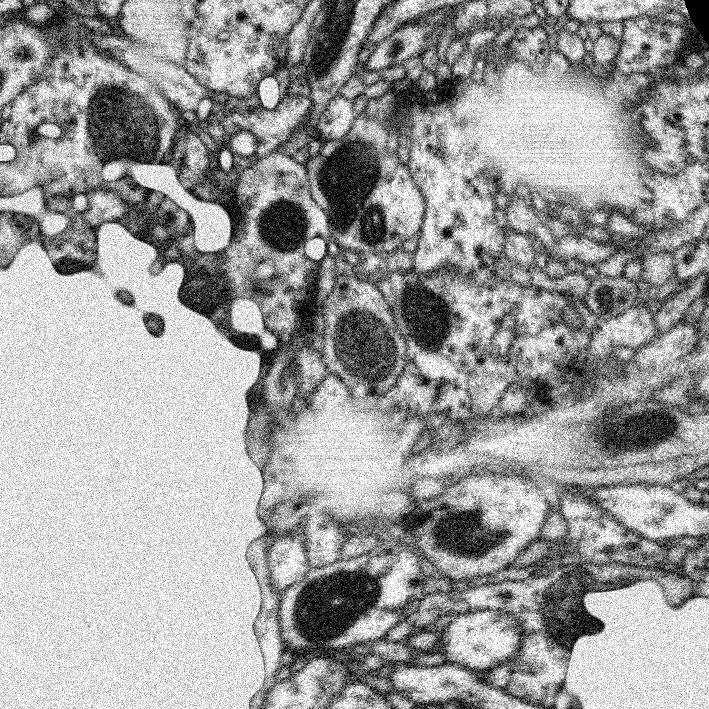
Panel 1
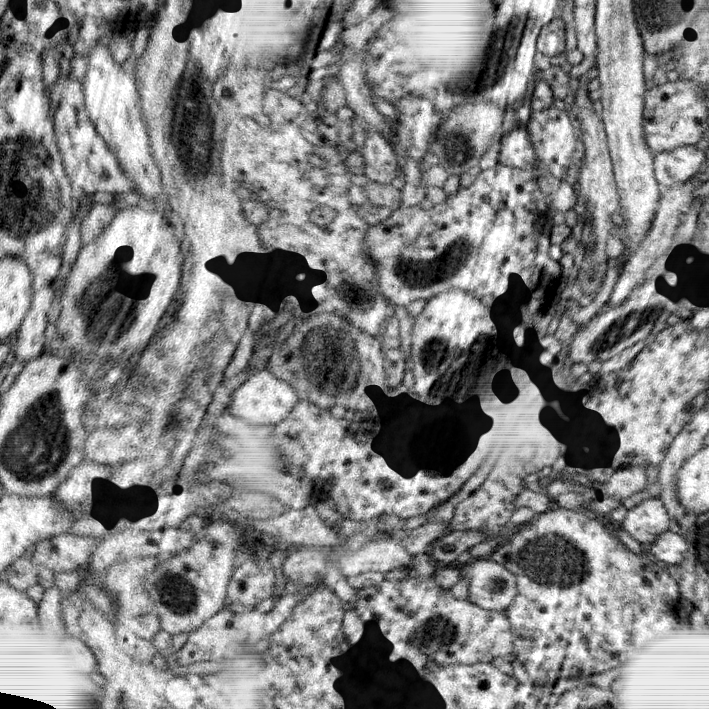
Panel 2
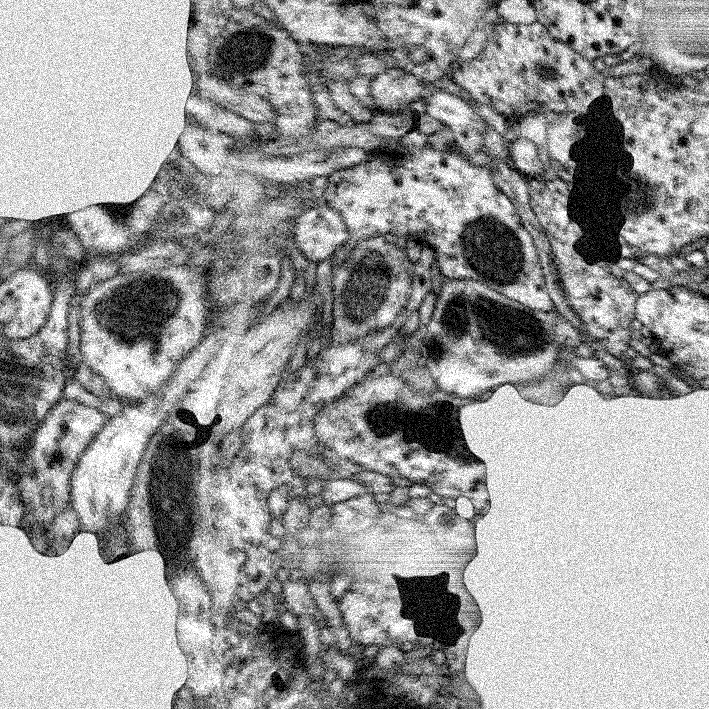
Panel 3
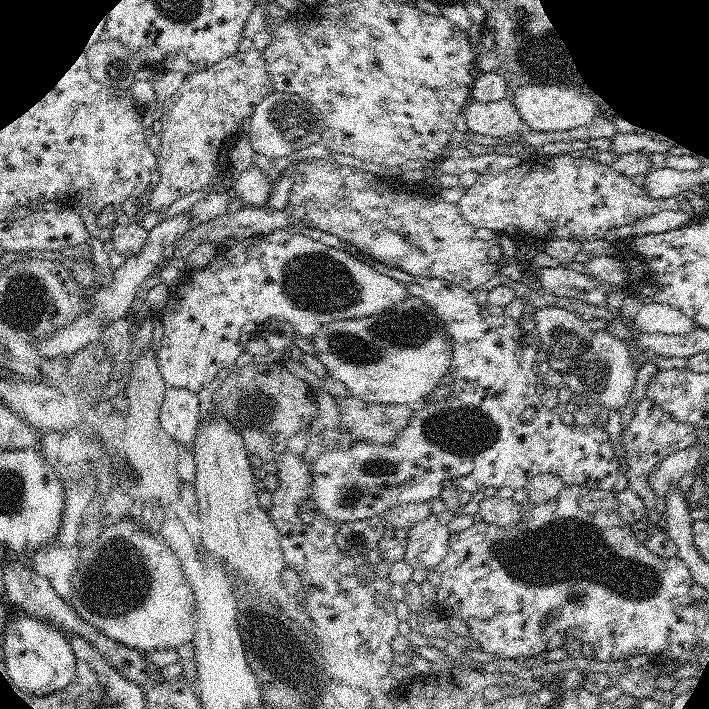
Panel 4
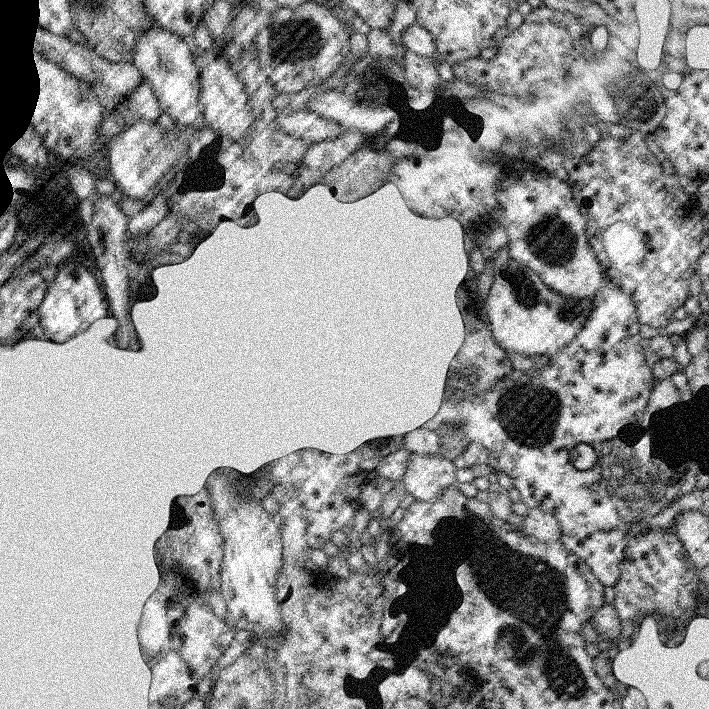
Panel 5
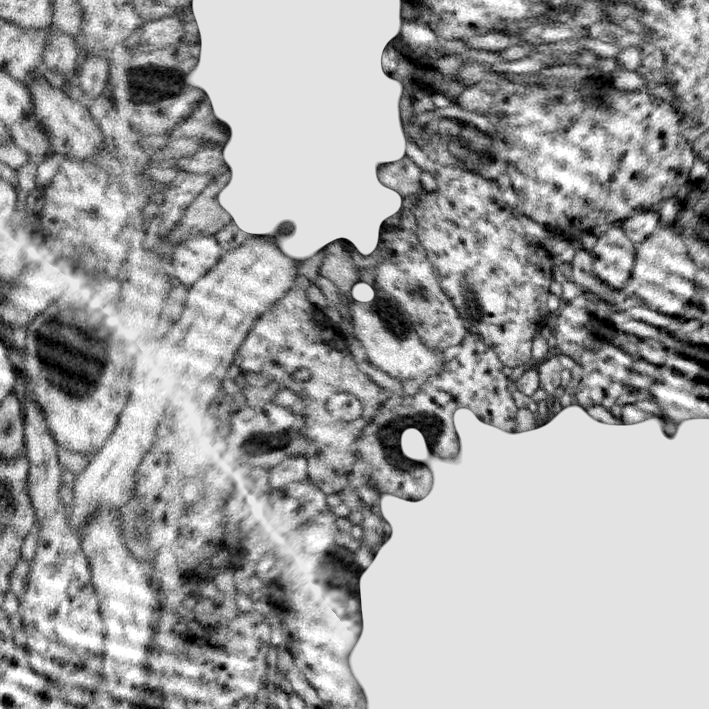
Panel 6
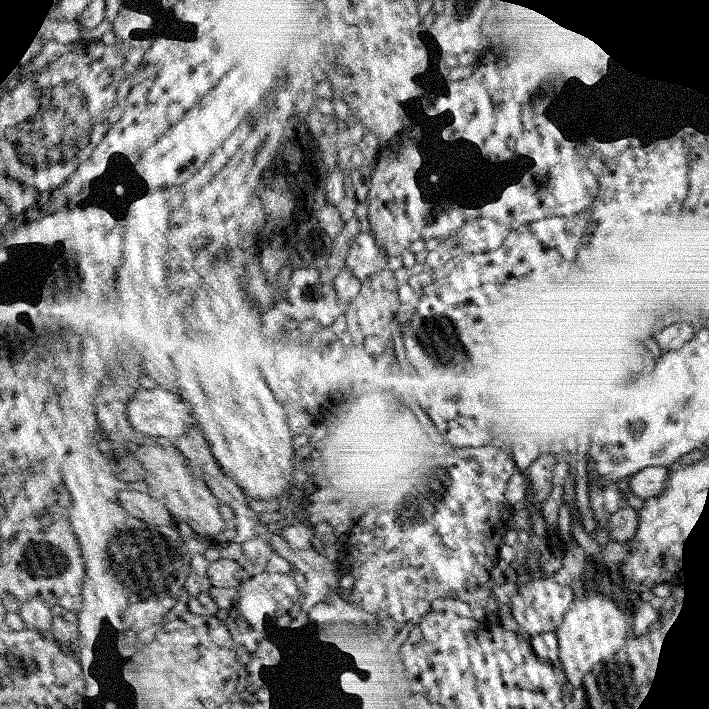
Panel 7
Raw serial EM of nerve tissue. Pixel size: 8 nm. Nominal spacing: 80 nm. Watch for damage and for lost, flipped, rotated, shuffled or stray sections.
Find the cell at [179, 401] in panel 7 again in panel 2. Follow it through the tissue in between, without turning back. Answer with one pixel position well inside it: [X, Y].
[265, 399]

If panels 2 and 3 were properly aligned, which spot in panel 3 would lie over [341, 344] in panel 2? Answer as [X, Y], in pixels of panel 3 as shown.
[369, 302]

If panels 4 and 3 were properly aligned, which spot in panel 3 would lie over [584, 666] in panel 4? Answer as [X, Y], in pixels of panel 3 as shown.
[420, 684]

